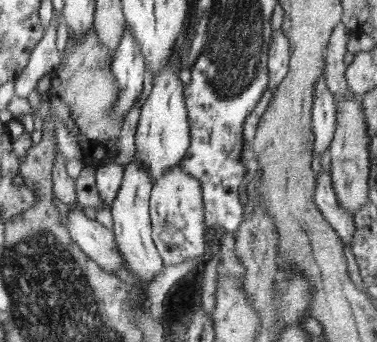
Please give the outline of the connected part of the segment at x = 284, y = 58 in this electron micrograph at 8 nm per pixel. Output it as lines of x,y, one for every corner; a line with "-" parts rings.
283,28
272,30
272,40
270,48
268,49
268,61
267,61
267,89
277,89
279,83
283,81
283,78
287,75
288,65
290,61
291,44
289,44
289,38
285,34

